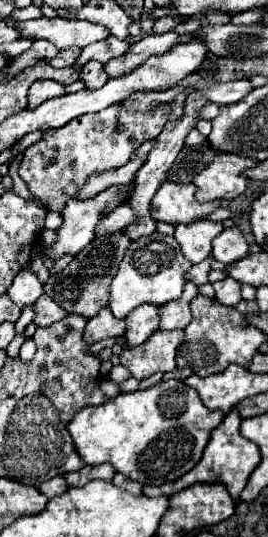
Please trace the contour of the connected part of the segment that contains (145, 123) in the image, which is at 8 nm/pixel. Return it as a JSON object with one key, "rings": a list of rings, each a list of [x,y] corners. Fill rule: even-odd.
{"rings":[[[115,103],[103,111],[79,115],[59,129],[47,129],[41,141],[27,147],[19,175],[27,183],[31,195],[49,211],[63,211],[65,203],[83,189],[91,175],[125,165],[137,147],[155,139],[169,121],[169,111],[171,103],[153,105],[147,111],[135,111],[127,109],[123,103]]]}

